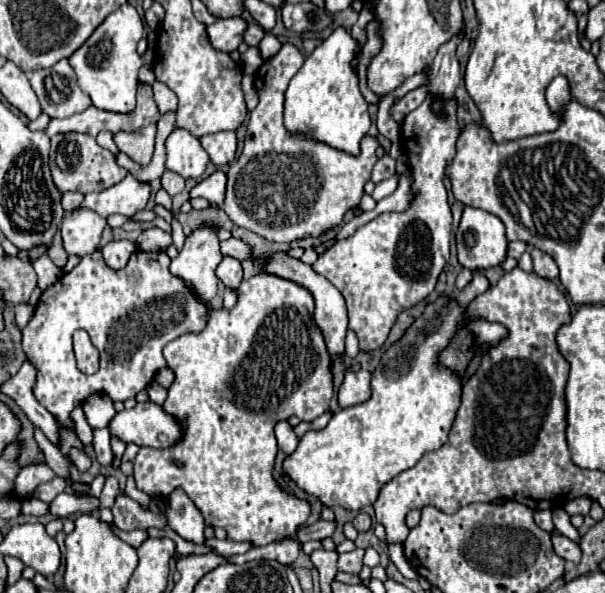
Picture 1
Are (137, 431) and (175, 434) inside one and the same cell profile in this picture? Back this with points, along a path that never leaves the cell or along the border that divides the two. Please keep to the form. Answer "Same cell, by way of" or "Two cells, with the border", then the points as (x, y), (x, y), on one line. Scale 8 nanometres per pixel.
Same cell, by way of (149, 425)

